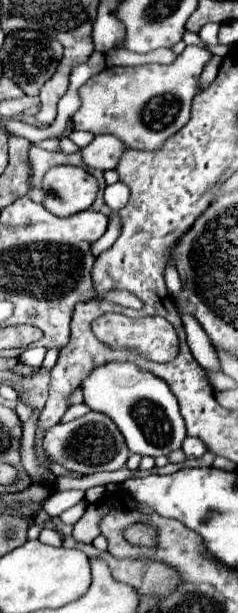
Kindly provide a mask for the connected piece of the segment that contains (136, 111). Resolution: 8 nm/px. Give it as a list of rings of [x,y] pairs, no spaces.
[[[186,46],[174,64],[144,64],[132,68],[106,68],[92,76],[82,88],[82,104],[72,116],[74,130],[112,134],[136,150],[156,150],[166,138],[190,120],[192,98],[200,92],[200,74],[210,62],[210,50]]]

